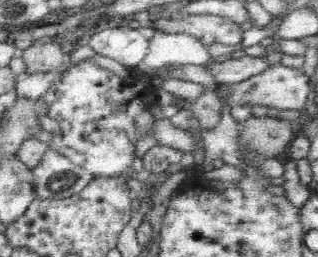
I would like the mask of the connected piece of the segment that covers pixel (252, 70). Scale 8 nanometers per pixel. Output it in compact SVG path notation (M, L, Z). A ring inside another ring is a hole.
M245 53L245 56L241 59L225 60L223 58L223 62L213 60L205 66L210 69L217 83L229 85L243 82L251 76L265 72L270 64L264 57L251 57Z

